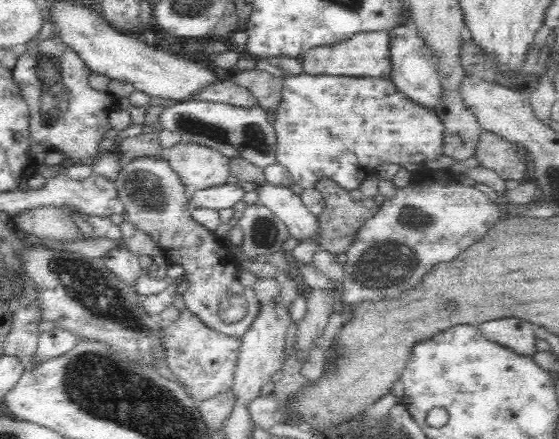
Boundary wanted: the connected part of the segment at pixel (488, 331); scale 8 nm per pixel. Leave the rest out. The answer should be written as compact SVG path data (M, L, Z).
M509 317L509 319L485 321L481 325L481 333L487 339L509 348L519 355L532 357L537 352L535 348L537 337L533 333L533 327L535 327L533 323Z

